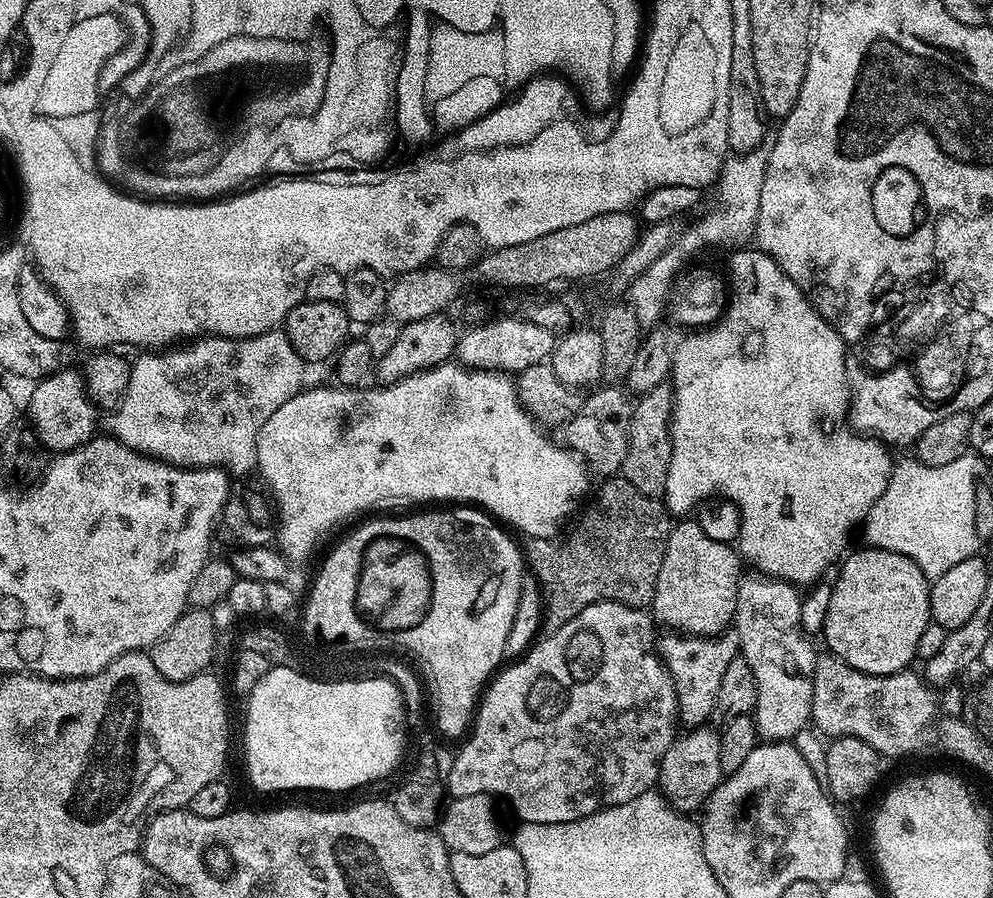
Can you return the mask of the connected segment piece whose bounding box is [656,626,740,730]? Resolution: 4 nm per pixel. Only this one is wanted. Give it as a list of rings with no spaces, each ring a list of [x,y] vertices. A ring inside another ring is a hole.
[[[729,626],[716,636],[664,634],[657,639],[656,651],[664,668],[672,676],[676,691],[676,714],[685,729],[699,728],[711,717],[726,666],[740,655],[740,643],[735,627]]]

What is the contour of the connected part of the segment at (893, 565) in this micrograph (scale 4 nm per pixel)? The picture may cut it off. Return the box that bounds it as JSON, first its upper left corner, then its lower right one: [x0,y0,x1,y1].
[822,546,932,676]

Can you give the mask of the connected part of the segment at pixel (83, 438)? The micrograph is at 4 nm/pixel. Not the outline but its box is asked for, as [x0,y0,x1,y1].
[28,370,98,454]

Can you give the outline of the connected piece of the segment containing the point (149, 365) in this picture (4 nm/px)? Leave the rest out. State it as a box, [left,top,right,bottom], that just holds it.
[108,330,306,478]

